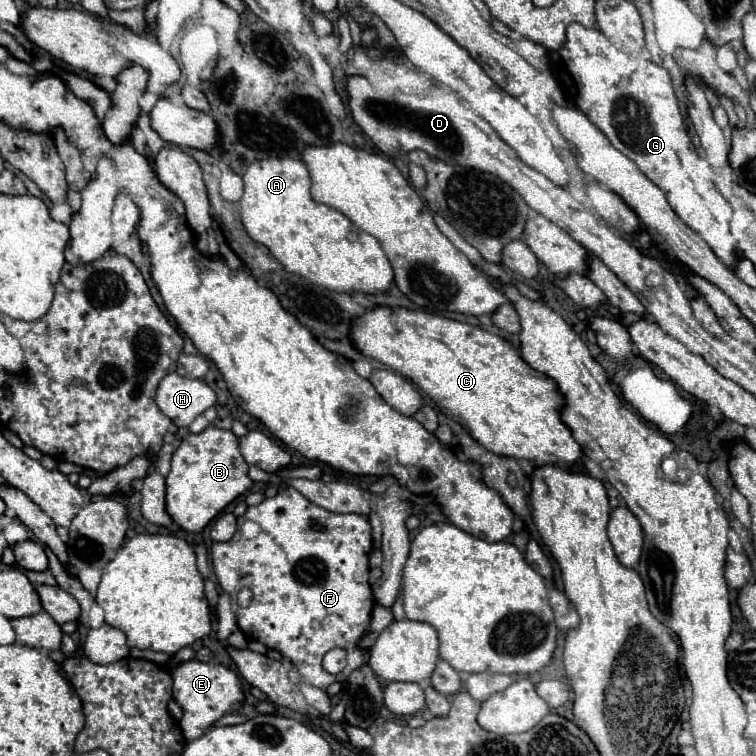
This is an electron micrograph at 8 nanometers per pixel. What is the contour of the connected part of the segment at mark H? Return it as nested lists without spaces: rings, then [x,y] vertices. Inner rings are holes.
[[[176,372],[168,374],[156,390],[158,408],[178,428],[188,428],[192,420],[200,416],[206,408],[214,406],[214,402],[216,392],[204,380],[184,378]]]

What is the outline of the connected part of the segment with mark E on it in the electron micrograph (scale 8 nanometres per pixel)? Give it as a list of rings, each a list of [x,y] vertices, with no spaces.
[[[190,660],[172,668],[170,672],[174,678],[174,700],[184,710],[180,728],[186,740],[200,738],[218,718],[222,718],[224,714],[230,714],[234,708],[238,708],[244,702],[244,692],[242,692],[238,676],[220,664]]]

